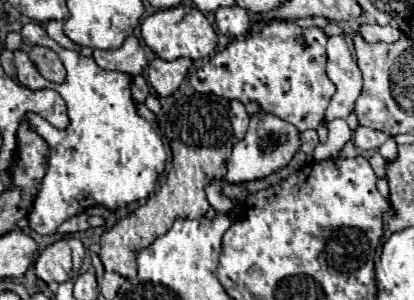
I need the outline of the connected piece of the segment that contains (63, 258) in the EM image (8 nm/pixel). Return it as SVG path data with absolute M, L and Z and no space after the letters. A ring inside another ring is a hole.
M69 236L61 238L55 244L47 246L37 262L35 262L35 274L43 282L67 282L73 276L79 274L79 266L83 262L85 248L81 240Z

